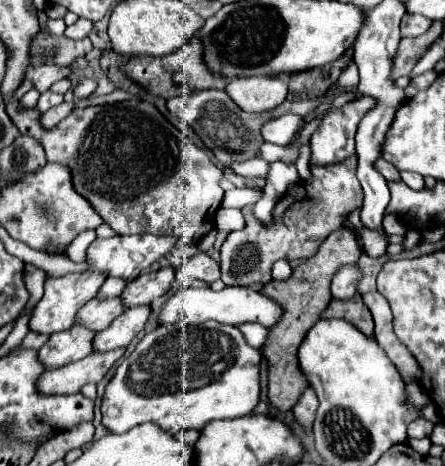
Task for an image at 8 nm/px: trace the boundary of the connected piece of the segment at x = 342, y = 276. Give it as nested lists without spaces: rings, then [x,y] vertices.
[[[356,266],[340,268],[332,280],[332,298],[338,298],[338,300],[354,298],[358,278],[360,278],[360,270]]]

